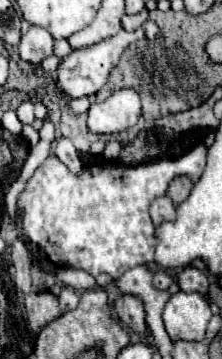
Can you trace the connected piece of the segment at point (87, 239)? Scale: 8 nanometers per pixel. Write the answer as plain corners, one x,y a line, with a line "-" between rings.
196,145
184,157
174,161
154,161
148,165
94,165
78,177
68,167
48,157
28,181
18,199
24,237
40,245
56,265
84,269
90,275
108,273
114,279
126,269
150,263
154,259
154,225
148,215
150,201
166,193
166,185
176,175
188,175
192,181
204,171
206,145

